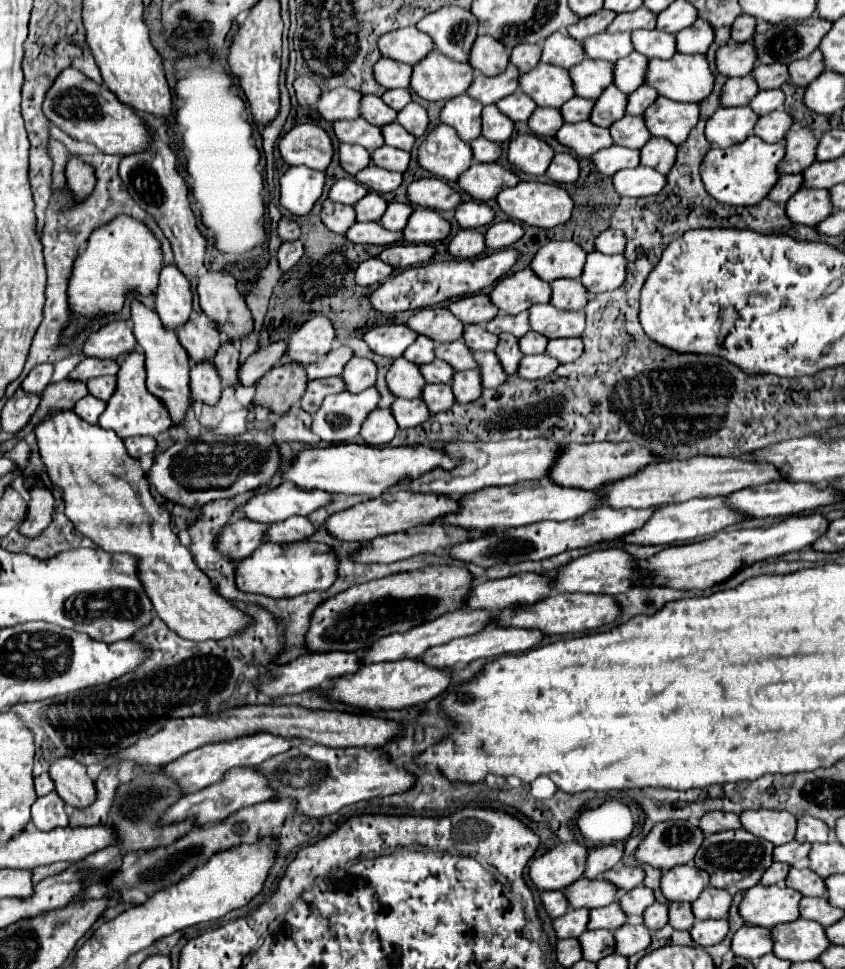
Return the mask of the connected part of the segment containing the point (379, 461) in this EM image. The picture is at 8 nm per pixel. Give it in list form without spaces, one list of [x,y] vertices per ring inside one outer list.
[[[337,444],[331,448],[313,448],[299,452],[291,464],[287,478],[305,490],[325,490],[331,494],[365,494],[369,498],[381,496],[385,490],[395,488],[401,480],[415,480],[435,468],[453,470],[457,460],[443,448],[429,446],[397,446],[375,448],[367,444]]]

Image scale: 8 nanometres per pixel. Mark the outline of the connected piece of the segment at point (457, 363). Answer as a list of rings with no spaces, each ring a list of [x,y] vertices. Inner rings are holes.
[[[455,340],[455,342],[437,342],[435,344],[435,356],[439,360],[445,360],[447,364],[451,364],[455,370],[471,370],[477,368],[477,360],[473,358],[473,352],[467,348],[467,344],[463,340]]]

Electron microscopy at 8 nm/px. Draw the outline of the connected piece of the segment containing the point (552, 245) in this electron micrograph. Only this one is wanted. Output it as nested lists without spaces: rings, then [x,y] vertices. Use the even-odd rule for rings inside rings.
[[[549,242],[531,260],[531,268],[545,282],[559,278],[579,278],[585,266],[585,250],[575,242]]]

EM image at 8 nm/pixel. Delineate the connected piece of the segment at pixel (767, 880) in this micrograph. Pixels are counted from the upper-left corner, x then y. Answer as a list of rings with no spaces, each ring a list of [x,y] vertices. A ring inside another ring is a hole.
[[[775,862],[775,864],[771,864],[771,868],[763,874],[761,884],[765,884],[765,886],[783,884],[783,880],[785,880],[787,874],[789,874],[789,870],[791,870],[789,864],[785,864],[785,862]]]

